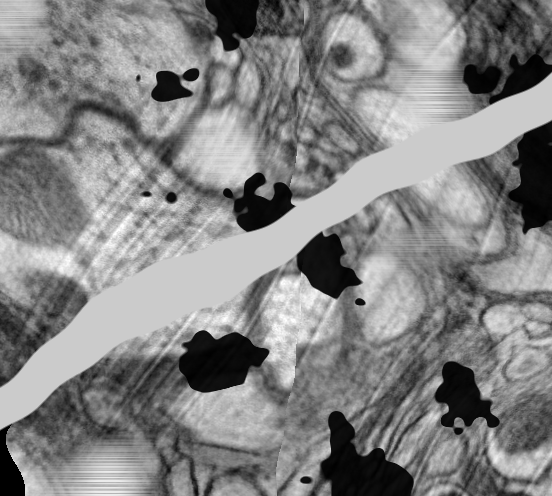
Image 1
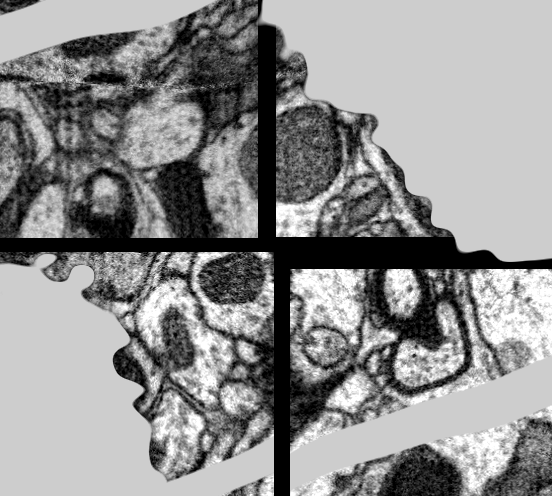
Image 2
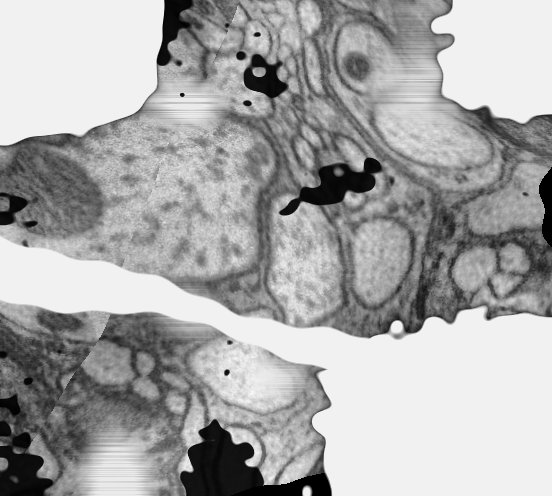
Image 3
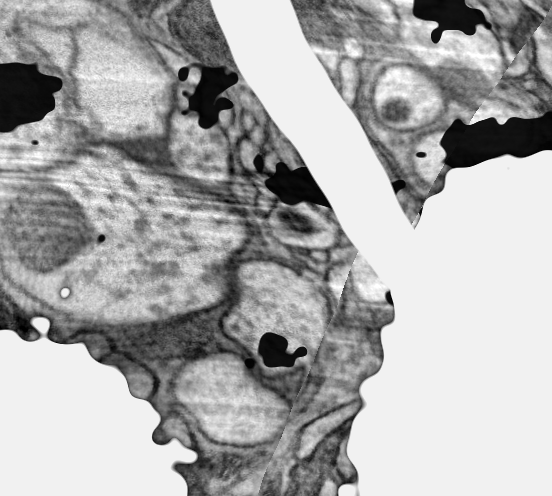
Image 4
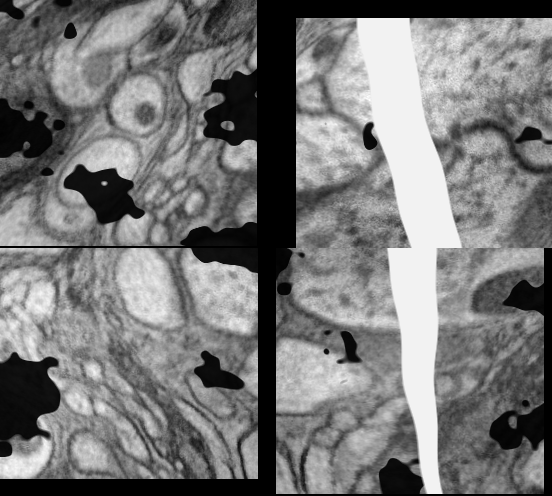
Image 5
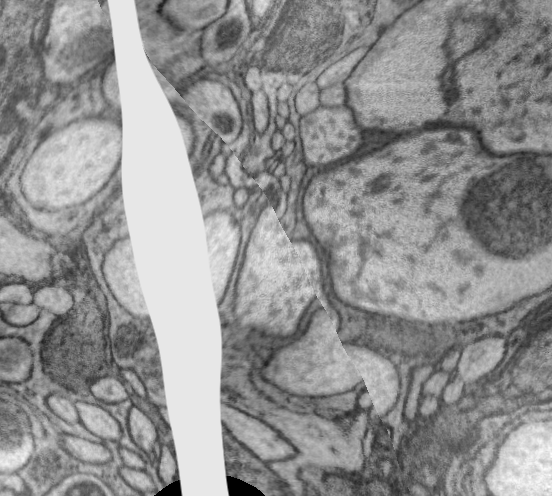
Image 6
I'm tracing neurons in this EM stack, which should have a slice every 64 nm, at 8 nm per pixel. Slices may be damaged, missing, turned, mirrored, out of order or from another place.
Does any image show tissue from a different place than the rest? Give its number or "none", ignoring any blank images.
2

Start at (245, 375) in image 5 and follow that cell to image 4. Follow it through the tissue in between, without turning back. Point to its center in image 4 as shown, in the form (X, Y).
(233, 406)

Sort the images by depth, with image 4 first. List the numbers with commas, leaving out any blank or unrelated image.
4, 6, 3, 1, 5

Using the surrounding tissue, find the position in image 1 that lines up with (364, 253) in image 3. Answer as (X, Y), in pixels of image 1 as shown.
(375, 281)

